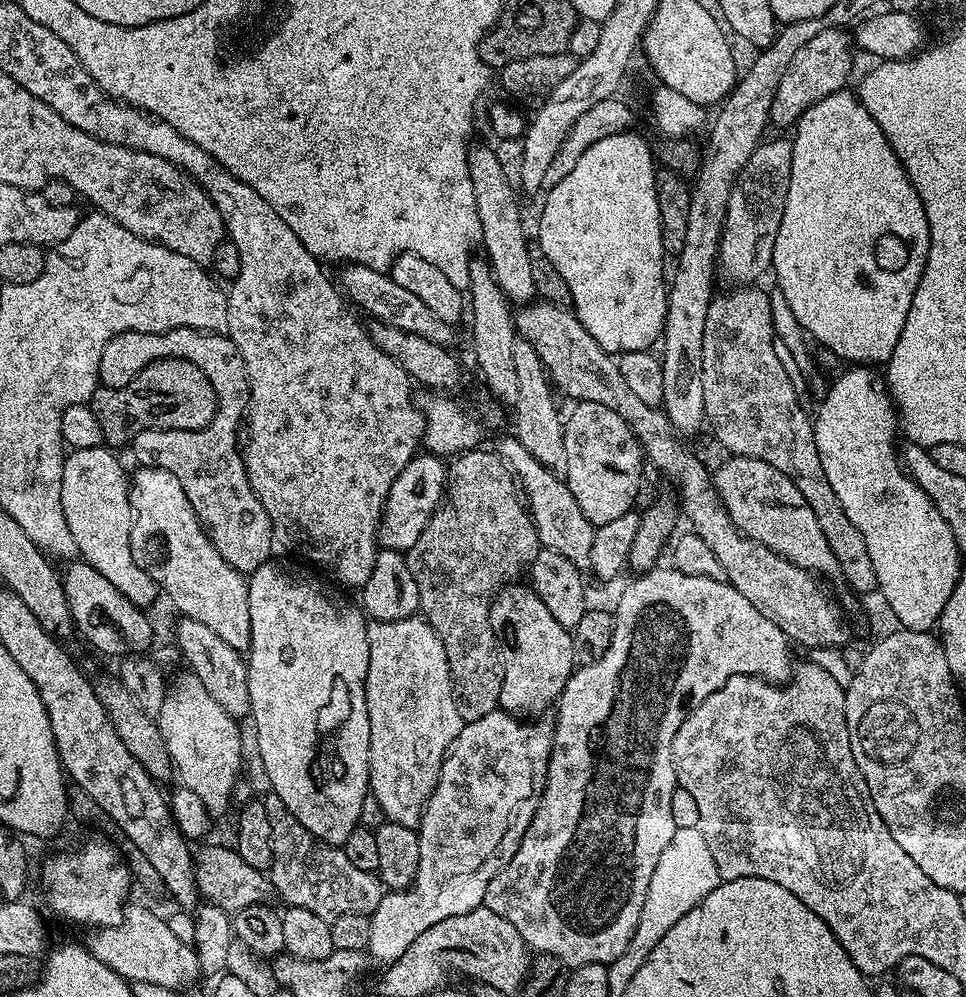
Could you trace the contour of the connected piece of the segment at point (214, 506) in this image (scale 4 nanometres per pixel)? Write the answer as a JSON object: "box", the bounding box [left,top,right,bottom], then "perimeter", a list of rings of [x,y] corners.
{"box":[98,328,274,574],"perimeter":[[[175,328],[169,332],[123,332],[110,342],[102,350],[102,358],[98,362],[99,383],[106,388],[121,388],[126,386],[146,366],[150,366],[155,360],[166,358],[182,358],[186,362],[194,362],[210,378],[210,386],[214,386],[216,403],[218,405],[214,418],[202,430],[197,432],[174,432],[171,430],[153,430],[140,432],[130,441],[130,449],[136,455],[136,464],[145,468],[161,468],[170,470],[178,482],[182,482],[182,490],[186,490],[186,498],[190,498],[190,506],[196,511],[196,516],[204,525],[210,542],[222,554],[234,570],[245,574],[251,574],[258,570],[267,560],[273,559],[272,544],[274,545],[274,533],[272,523],[262,506],[262,502],[254,494],[250,486],[248,471],[244,465],[241,445],[236,445],[236,435],[241,435],[242,421],[248,410],[248,375],[242,354],[238,346],[226,334],[219,332],[203,332],[197,328]]]}

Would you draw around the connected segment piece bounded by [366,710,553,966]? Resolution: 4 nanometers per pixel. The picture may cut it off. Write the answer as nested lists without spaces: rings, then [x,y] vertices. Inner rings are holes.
[[[503,710],[465,723],[458,738],[444,753],[438,782],[418,825],[420,862],[416,881],[402,892],[385,891],[382,902],[370,914],[370,942],[366,949],[369,957],[372,955],[381,966],[393,964],[410,950],[410,942],[430,930],[434,922],[442,922],[442,918],[454,914],[466,914],[483,905],[486,886],[514,858],[540,805],[548,781],[552,730],[553,725],[549,721],[547,724],[544,718],[525,722]]]

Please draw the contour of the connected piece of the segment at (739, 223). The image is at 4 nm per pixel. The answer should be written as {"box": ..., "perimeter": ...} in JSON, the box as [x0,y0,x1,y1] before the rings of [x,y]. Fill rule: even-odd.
{"box":[718,139,792,286],"perimeter":[[[765,139],[757,144],[754,154],[742,166],[732,186],[728,206],[724,209],[724,233],[720,235],[718,268],[721,273],[733,276],[736,282],[748,286],[772,267],[774,242],[782,214],[786,210],[786,194],[790,190],[790,162],[792,141]]]}

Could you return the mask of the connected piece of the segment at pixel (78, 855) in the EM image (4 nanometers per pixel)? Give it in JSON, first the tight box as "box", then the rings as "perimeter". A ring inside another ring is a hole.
{"box":[40,840,130,924],"perimeter":[[[92,840],[77,852],[60,852],[50,857],[40,876],[48,883],[49,906],[58,915],[76,924],[88,924],[99,912],[108,912],[116,907],[119,909],[128,896],[130,883],[128,865],[122,862],[117,845],[107,844],[104,840]]]}

